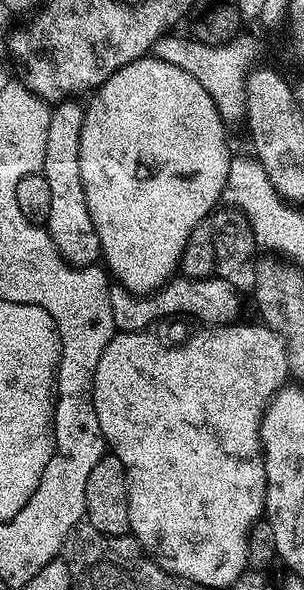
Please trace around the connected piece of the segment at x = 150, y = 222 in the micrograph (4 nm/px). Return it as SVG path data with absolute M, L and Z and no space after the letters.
M151 54L122 66L122 70L118 70L106 83L101 84L91 93L90 99L92 101L87 101L84 110L78 170L82 174L82 190L86 194L86 206L90 210L90 218L94 222L94 230L98 230L100 255L115 283L121 284L128 292L151 294L173 279L180 262L180 255L190 234L207 221L204 219L211 214L212 207L216 203L218 205L221 203L230 159L228 140L224 137L226 121L220 117L220 112L214 106L210 94L206 94L206 90L202 90L202 82L198 82L198 78L186 74L186 70L182 70L170 62L157 60Z

